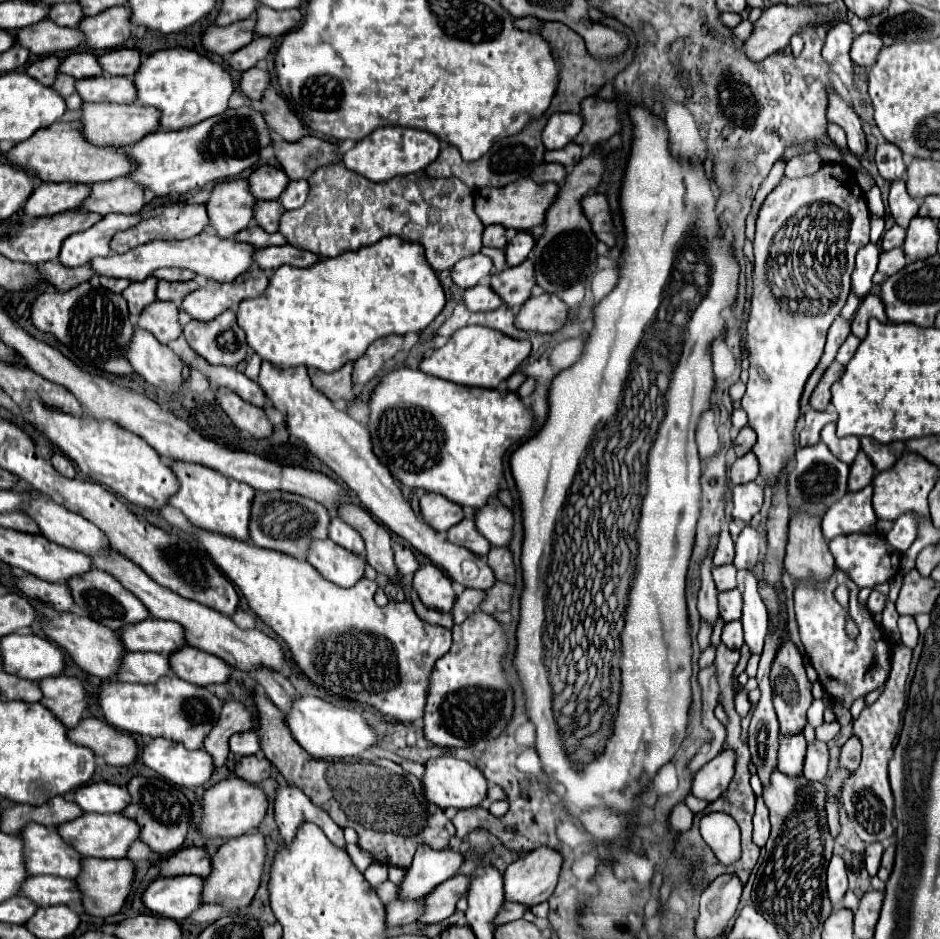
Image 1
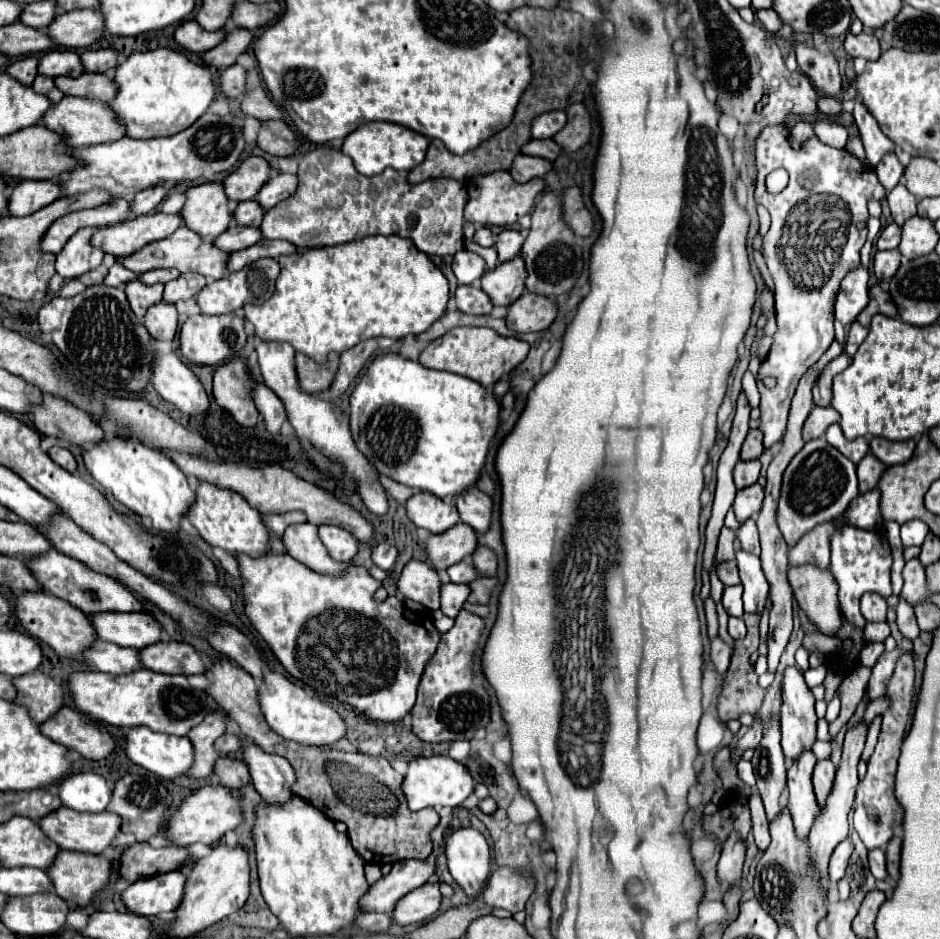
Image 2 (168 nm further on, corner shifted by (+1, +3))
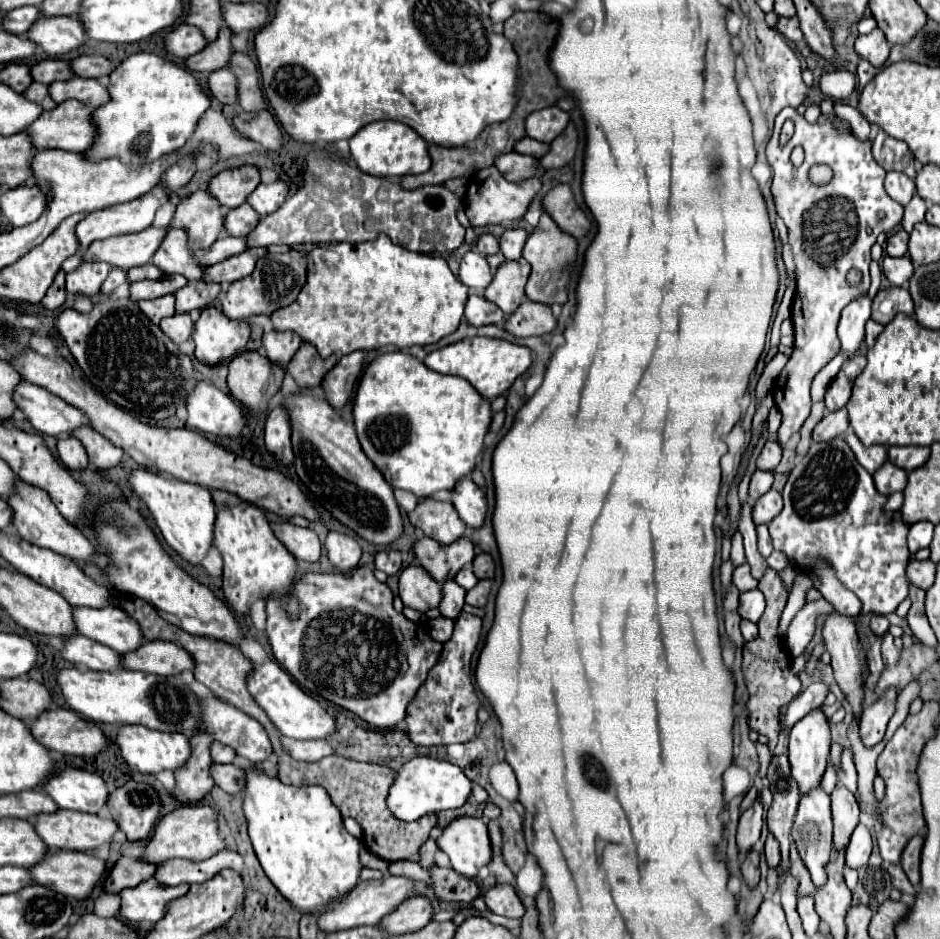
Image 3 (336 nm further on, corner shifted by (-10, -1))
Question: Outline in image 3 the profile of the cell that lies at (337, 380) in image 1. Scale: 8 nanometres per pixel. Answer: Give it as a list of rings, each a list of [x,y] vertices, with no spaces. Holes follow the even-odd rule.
[[[303,343],[299,351],[293,355],[293,359],[289,361],[287,373],[291,373],[291,377],[297,381],[301,389],[319,387],[325,373],[331,371],[335,363],[337,363],[335,355],[323,359],[321,355],[317,355],[317,349],[313,345]]]

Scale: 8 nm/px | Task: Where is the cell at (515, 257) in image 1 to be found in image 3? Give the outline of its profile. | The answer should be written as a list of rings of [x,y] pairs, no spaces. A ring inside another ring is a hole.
[[[507,229],[499,239],[501,253],[505,255],[505,259],[513,259],[513,261],[521,259],[525,239],[527,239],[527,233],[523,229]]]

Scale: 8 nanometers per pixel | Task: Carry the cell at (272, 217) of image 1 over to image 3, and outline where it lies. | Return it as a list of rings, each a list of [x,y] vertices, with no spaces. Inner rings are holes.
[[[243,203],[243,205],[227,211],[223,227],[225,227],[225,233],[231,237],[245,237],[245,235],[249,235],[249,231],[253,231],[257,219],[259,219],[259,215],[247,203]]]

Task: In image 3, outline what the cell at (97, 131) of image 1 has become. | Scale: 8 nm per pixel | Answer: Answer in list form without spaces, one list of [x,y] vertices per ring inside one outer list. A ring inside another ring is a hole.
[[[69,99],[59,103],[55,109],[51,111],[43,111],[39,115],[39,119],[35,119],[29,129],[27,135],[33,143],[35,149],[63,149],[63,151],[73,151],[73,153],[83,153],[87,147],[91,147],[97,129],[95,123],[91,119],[93,109],[91,107],[83,107],[83,103],[77,103],[77,99]]]

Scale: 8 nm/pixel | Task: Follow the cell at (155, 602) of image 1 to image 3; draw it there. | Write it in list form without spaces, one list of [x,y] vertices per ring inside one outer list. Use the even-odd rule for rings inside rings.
[[[21,481],[15,483],[15,493],[11,493],[7,497],[7,505],[13,511],[13,519],[11,525],[15,527],[15,531],[19,533],[19,537],[23,537],[25,541],[37,545],[37,547],[45,547],[45,549],[53,549],[55,553],[61,553],[65,557],[77,559],[77,561],[89,561],[89,557],[95,553],[93,545],[83,537],[81,531],[77,531],[53,505],[53,501],[49,499],[49,495],[45,491],[41,491],[39,487],[31,487],[29,483]]]

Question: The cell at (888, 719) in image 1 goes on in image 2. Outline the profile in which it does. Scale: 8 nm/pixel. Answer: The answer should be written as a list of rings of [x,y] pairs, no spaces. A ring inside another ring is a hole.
[[[910,651],[900,655],[884,697],[890,701],[890,707],[882,713],[880,737],[872,757],[868,759],[868,771],[864,779],[860,779],[856,789],[856,799],[854,799],[854,829],[858,831],[860,839],[864,841],[868,849],[886,845],[892,837],[894,827],[902,823],[902,807],[898,805],[894,797],[894,773],[896,773],[896,763],[900,755],[900,745],[904,741],[904,735],[910,723],[912,705],[914,705],[914,663],[912,663]]]

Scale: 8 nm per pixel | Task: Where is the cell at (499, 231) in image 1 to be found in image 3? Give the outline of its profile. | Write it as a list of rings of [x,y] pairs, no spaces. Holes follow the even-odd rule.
[[[489,233],[481,235],[481,237],[477,239],[475,247],[477,247],[477,251],[479,251],[481,255],[485,255],[485,257],[499,253],[499,241],[497,241],[493,235],[489,235]]]

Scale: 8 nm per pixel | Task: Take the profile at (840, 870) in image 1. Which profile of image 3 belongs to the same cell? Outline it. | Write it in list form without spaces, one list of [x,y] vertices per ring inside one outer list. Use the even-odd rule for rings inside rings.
[[[859,823],[853,831],[853,837],[851,837],[851,843],[845,851],[845,863],[849,867],[863,867],[867,861],[869,861],[869,855],[871,855],[871,849],[873,849],[873,839],[871,839],[871,831]]]

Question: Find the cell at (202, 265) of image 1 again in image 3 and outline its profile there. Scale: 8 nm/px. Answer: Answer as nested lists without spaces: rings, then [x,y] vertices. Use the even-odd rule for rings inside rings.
[[[167,229],[167,235],[153,255],[153,265],[157,265],[165,275],[185,275],[189,281],[201,279],[203,269],[187,247],[187,235],[181,229]]]

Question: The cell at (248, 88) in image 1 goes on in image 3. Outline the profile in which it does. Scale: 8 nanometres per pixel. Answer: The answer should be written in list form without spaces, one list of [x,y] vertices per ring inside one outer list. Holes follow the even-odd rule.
[[[223,67],[219,71],[211,71],[209,79],[207,79],[207,87],[209,87],[211,95],[223,105],[231,105],[237,101],[237,81],[233,79],[233,75],[227,67]]]

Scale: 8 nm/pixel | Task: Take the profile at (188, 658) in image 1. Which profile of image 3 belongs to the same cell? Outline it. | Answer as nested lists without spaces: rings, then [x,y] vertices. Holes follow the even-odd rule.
[[[143,641],[139,649],[121,655],[125,669],[137,669],[155,675],[177,675],[193,669],[191,655],[171,641]]]

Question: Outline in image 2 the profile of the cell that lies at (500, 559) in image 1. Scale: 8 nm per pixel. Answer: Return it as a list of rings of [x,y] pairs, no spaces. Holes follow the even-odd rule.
[[[480,545],[480,547],[474,551],[472,561],[474,561],[474,567],[480,571],[480,575],[496,577],[496,573],[498,573],[498,559],[496,559],[496,553],[494,553],[490,547]]]

